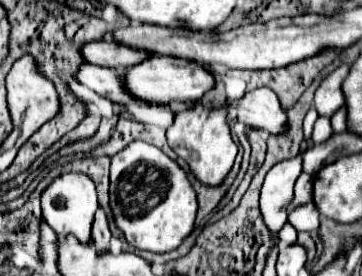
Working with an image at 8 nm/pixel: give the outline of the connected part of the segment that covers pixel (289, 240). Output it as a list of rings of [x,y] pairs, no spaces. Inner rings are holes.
[[[284,224],[284,228],[280,230],[280,244],[282,246],[292,246],[296,244],[296,230],[290,226],[290,224]]]

